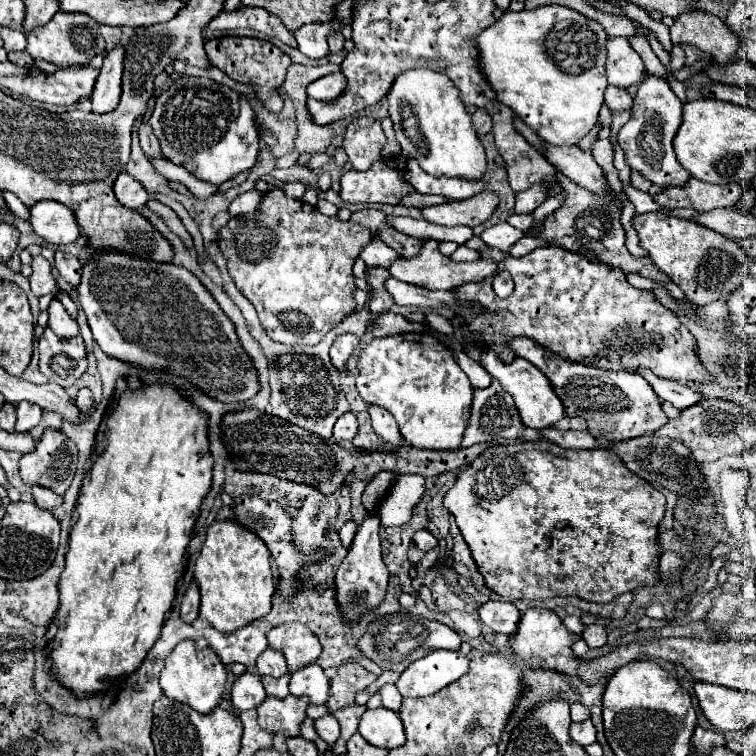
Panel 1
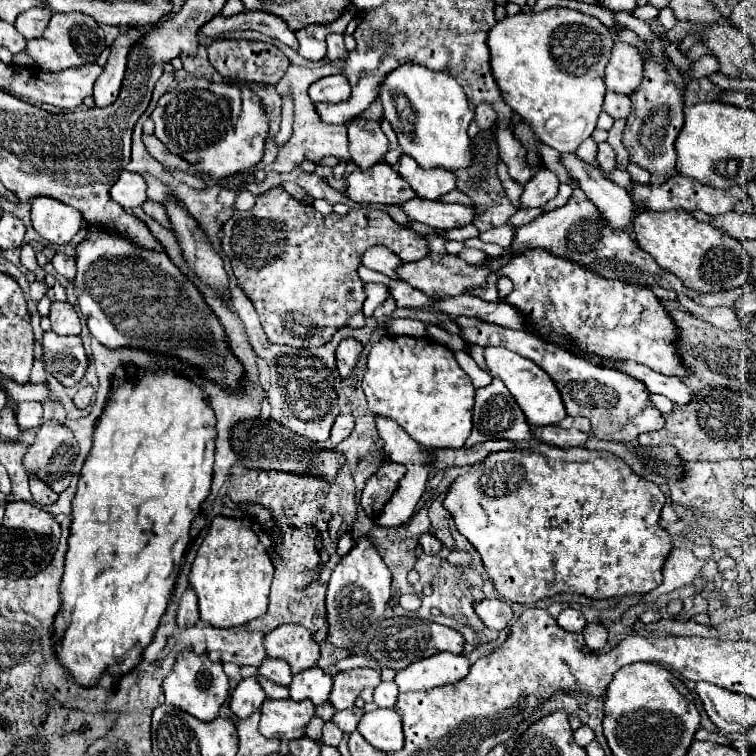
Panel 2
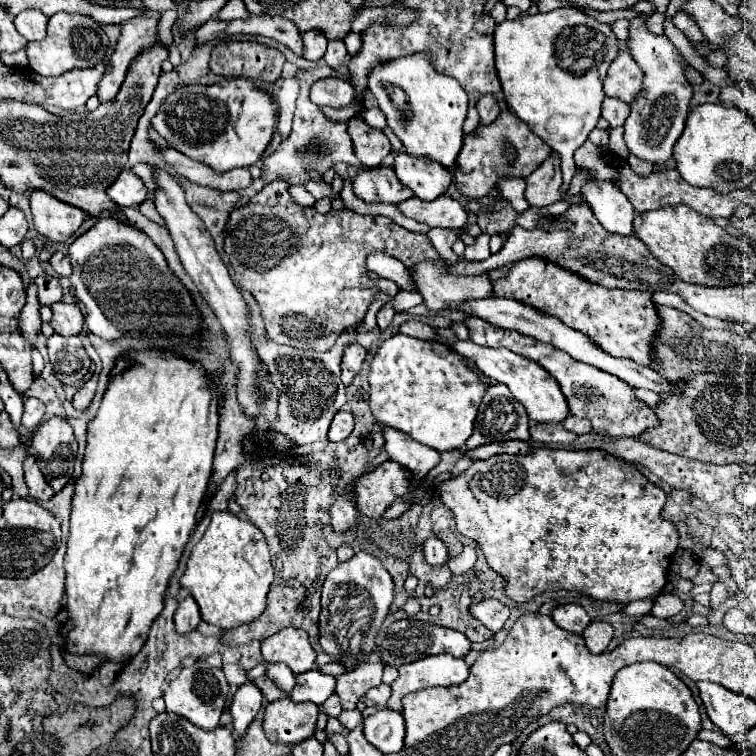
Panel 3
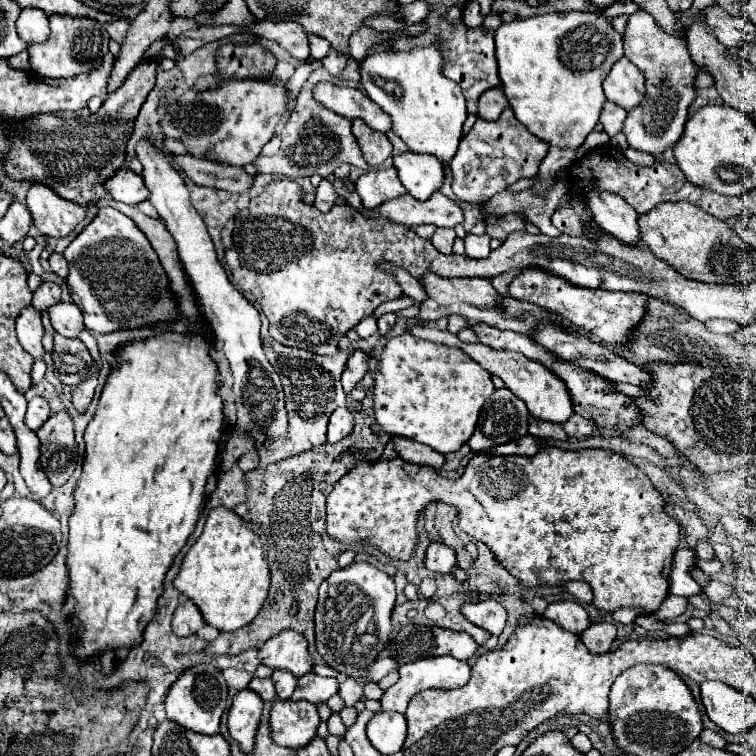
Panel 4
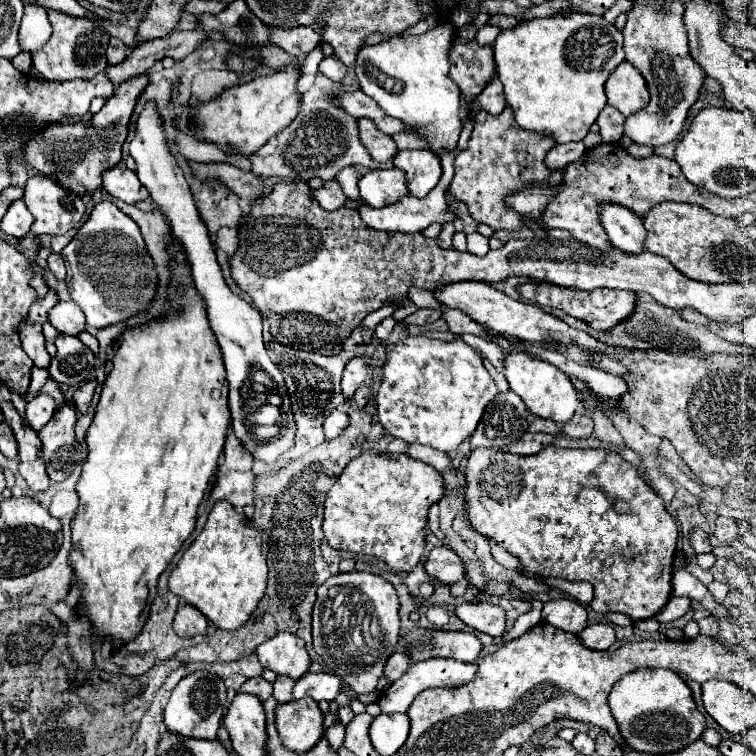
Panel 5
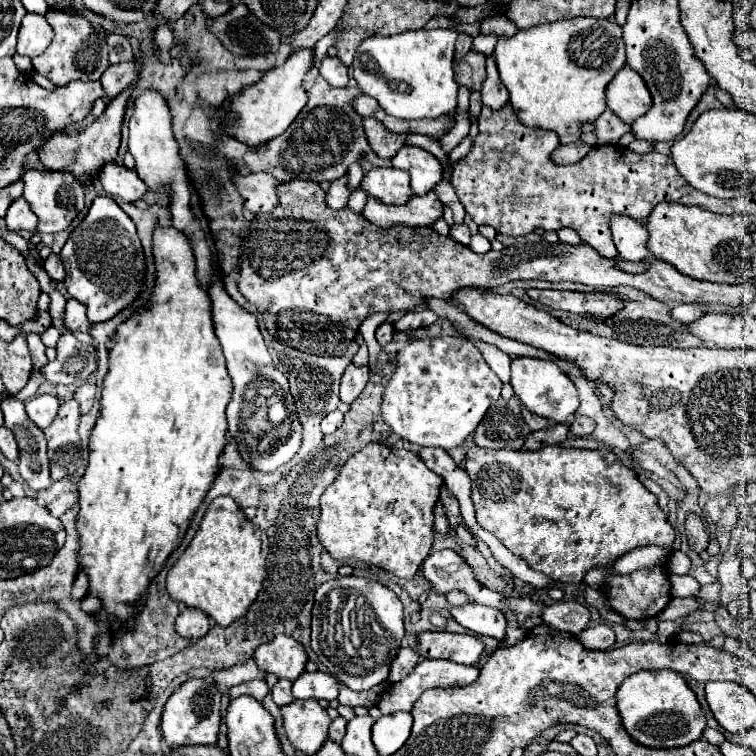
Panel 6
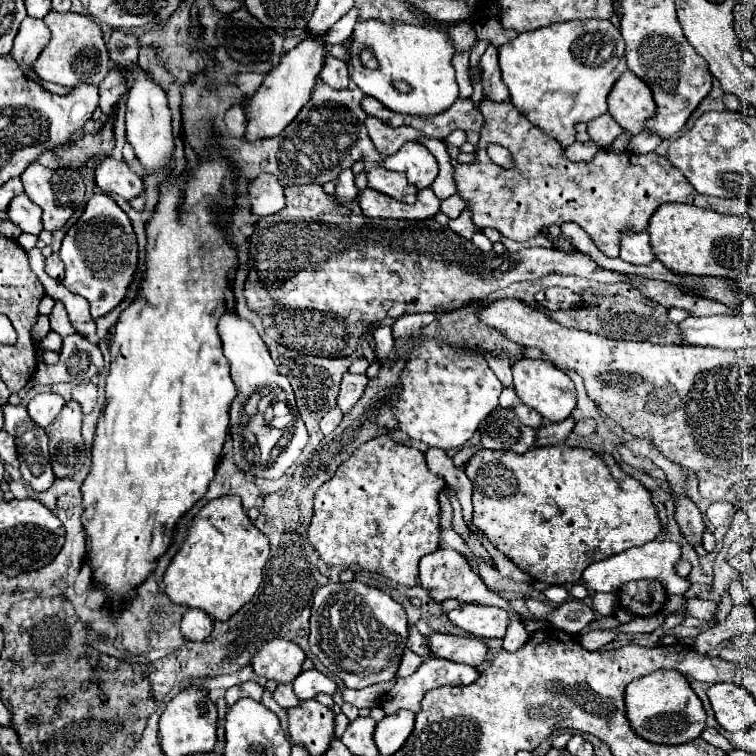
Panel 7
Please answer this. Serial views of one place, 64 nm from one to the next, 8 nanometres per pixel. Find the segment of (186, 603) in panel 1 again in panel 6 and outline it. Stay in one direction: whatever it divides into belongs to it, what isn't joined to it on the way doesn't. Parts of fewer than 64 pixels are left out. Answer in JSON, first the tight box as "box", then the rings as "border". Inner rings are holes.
{"box":[176,608,210,640],"border":[[[186,608],[176,618],[176,632],[188,640],[200,640],[210,630],[210,618],[198,608]]]}

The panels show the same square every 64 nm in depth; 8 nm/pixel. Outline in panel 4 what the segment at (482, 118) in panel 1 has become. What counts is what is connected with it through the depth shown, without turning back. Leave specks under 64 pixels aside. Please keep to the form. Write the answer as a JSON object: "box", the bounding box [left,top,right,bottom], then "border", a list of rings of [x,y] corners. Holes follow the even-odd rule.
{"box":[478,86,508,120],"border":[[[500,86],[490,88],[478,100],[478,116],[484,120],[496,120],[506,106],[508,106],[508,102],[506,102],[502,88]]]}

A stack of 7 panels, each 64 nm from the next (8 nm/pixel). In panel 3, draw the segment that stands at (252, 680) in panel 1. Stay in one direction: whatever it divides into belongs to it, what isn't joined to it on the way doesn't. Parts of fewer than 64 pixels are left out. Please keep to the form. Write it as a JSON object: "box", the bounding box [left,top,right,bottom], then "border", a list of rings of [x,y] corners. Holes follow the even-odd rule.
{"box":[230,682,262,738],"border":[[[248,682],[238,688],[238,692],[232,698],[230,714],[232,714],[232,730],[238,738],[244,738],[250,722],[256,718],[258,710],[262,708],[262,694],[260,690]]]}

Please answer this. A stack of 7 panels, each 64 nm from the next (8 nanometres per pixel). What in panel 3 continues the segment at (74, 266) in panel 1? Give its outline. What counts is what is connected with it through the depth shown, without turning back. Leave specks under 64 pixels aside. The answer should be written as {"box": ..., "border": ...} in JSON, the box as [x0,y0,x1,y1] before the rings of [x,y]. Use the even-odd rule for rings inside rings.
{"box":[50,252,72,276],"border":[[[54,252],[54,256],[50,258],[50,266],[56,270],[58,276],[70,276],[72,274],[72,266],[66,254],[62,252]]]}

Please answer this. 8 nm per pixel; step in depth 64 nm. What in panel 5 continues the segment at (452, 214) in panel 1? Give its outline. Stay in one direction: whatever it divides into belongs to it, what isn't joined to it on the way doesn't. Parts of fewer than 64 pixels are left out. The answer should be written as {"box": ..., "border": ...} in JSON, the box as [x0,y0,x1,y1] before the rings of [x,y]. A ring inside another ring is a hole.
{"box":[360,151,457,232],"border":[[[443,151],[439,157],[442,166],[442,176],[438,186],[424,198],[416,198],[412,194],[404,196],[404,200],[398,200],[396,204],[390,204],[390,206],[382,206],[382,208],[374,208],[370,204],[364,204],[360,208],[360,216],[362,220],[376,228],[376,230],[386,230],[386,232],[394,232],[394,230],[400,230],[400,232],[422,232],[424,228],[428,228],[432,222],[438,222],[438,224],[446,224],[450,220],[454,220],[454,214],[448,210],[446,206],[446,200],[444,200],[444,190],[450,185],[454,177],[454,159],[457,155],[457,151]]]}

